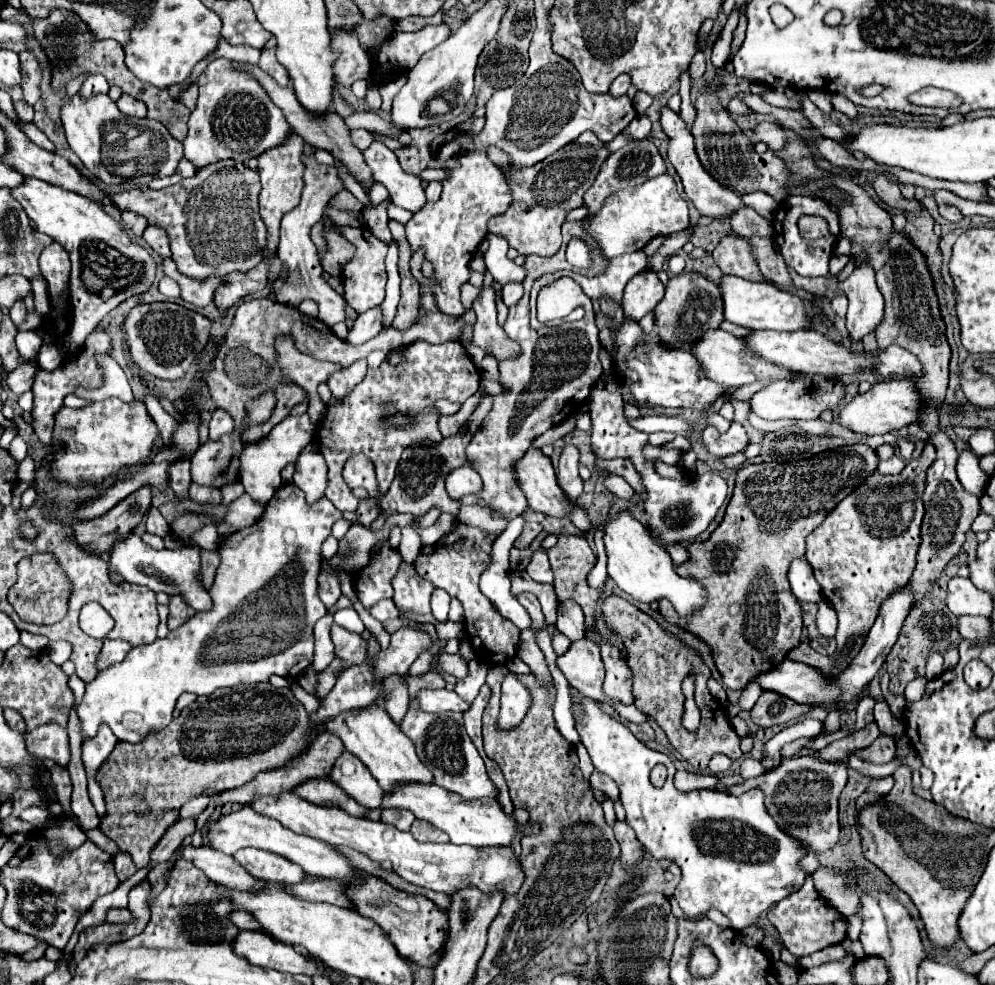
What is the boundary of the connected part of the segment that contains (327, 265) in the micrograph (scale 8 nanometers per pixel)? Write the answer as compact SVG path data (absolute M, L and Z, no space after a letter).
M325 228L325 238L327 238L327 246L329 248L327 248L325 258L321 260L321 266L331 276L339 276L341 268L347 264L347 260L351 260L355 248L347 240L343 240L343 236L337 234L335 230Z

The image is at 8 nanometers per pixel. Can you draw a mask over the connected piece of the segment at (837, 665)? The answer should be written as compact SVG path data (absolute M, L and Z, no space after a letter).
M925 442L925 448L917 460L907 462L905 468L895 476L881 476L879 472L869 476L857 490L853 490L845 500L841 500L835 506L835 510L823 520L821 526L817 526L809 534L809 540L807 540L809 564L815 570L815 578L821 584L825 598L831 602L831 606L837 610L837 616L839 616L837 650L833 654L835 660L827 658L827 660L819 662L817 654L813 654L813 648L809 644L801 642L797 648L791 650L791 654L787 658L817 666L825 674L835 674L837 670L843 670L847 666L847 662L851 662L855 658L855 654L863 646L863 632L869 632L883 600L887 600L887 596L891 596L891 592L895 592L895 588L905 586L911 578L911 570L915 566L915 554L917 554L917 548L921 542L919 526L921 526L923 512L925 512L923 502L921 502L923 488L925 488L925 472L933 460L935 460L935 448L931 442Z

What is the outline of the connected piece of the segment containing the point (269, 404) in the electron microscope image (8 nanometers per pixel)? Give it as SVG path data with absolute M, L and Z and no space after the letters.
M271 392L251 400L247 404L247 410L249 410L249 422L265 422L269 416L271 416L271 410L275 406L275 396Z

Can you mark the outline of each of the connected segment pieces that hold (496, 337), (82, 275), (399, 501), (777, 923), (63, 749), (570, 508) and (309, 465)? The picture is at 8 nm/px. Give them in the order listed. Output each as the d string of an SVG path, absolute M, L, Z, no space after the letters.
M481 286L477 300L473 302L477 314L477 324L473 330L473 342L485 352L491 350L497 360L513 358L519 354L519 346L507 338L503 328L497 324L497 304L495 290L491 286Z
M25 176L23 184L11 188L11 196L15 196L15 200L23 206L23 210L27 212L27 216L37 224L37 230L43 234L49 234L55 242L59 242L67 254L71 256L71 330L69 330L69 342L71 342L71 350L79 350L85 342L85 338L93 332L95 324L115 306L119 306L123 300L127 300L133 294L141 294L145 290L149 290L149 286L155 280L155 262L149 256L147 250L143 250L141 246L133 244L129 240L129 236L125 234L125 230L109 216L103 212L103 208L93 202L91 198L81 198L77 192L59 188L55 184L47 184L41 182L37 178Z
M471 430L467 432L457 432L449 438L443 438L441 442L431 442L431 440L421 440L411 444L409 448L403 450L395 480L385 496L385 500L393 500L397 504L397 512L409 512L413 516L421 516L425 514L429 508L439 508L441 512L449 512L455 516L455 504L453 500L447 496L447 490L443 488L443 480L447 478L447 472L451 472L451 468L459 468L463 464L473 466L471 460L467 460L465 448L471 442L473 434Z
M811 874L807 876L807 880L803 882L803 886L797 892L779 900L779 904L775 904L775 908L771 908L767 912L767 918L779 930L779 936L781 936L781 942L785 944L785 948L789 952L793 952L795 956L813 954L831 944L839 944L845 938L845 928L847 928L843 914L839 914L839 918L837 918L837 910L819 892L815 896L815 886L813 886Z
M41 724L41 728L35 728L31 732L25 732L27 736L27 752L31 752L37 760L53 760L59 766L69 764L69 740L67 730L59 724Z
M529 448L521 458L519 458L519 464L515 464L513 468L515 472L515 478L519 480L519 488L523 490L527 502L529 502L529 508L537 510L537 512L543 512L547 516L557 516L557 518L563 518L563 516L569 516L571 522L579 528L579 530L589 530L591 528L591 520L585 516L585 512L577 506L577 504L571 504L563 490L557 486L557 476L553 472L553 464L551 464L551 458L545 456L539 448Z
M309 444L297 464L295 464L295 476L293 482L305 492L307 504L315 504L325 496L327 490L327 464L323 460L323 454L317 446Z

